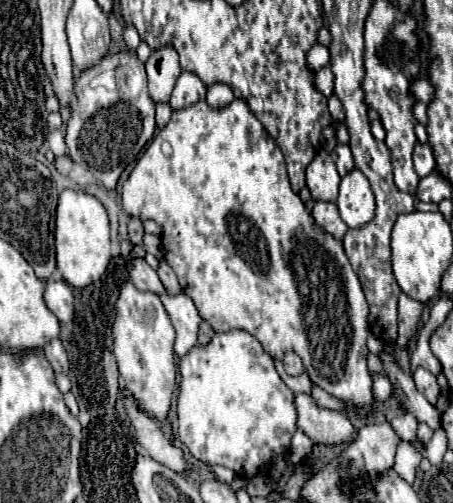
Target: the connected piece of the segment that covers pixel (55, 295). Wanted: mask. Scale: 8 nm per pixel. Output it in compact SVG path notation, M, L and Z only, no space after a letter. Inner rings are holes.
M49 279L45 283L45 295L43 301L47 309L61 321L67 323L73 319L73 293L71 287L65 281Z

